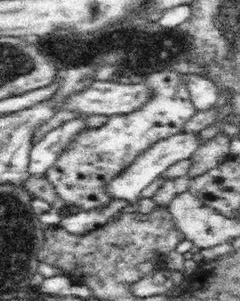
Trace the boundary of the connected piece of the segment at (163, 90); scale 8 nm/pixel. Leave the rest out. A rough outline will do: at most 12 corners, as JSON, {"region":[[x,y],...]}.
{"region":[[185,73],[153,97],[72,138],[46,173],[80,211],[109,207],[111,179],[196,111]]}

